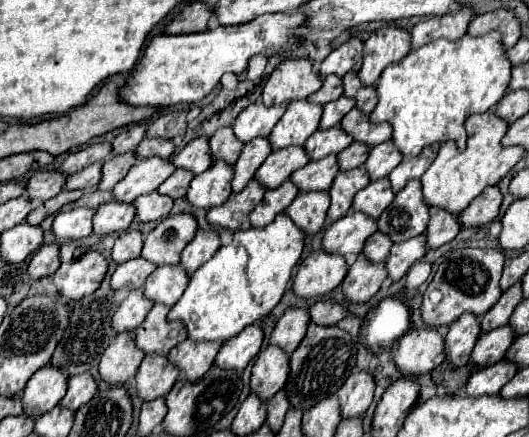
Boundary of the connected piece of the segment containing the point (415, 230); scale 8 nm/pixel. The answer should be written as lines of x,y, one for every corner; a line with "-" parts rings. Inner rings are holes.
410,180
378,218
378,232
386,234
394,244
400,244
420,236
426,230
426,220
428,208
422,204
418,180

